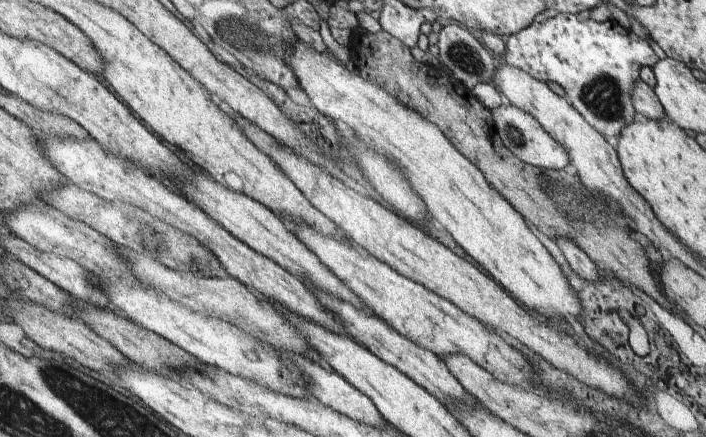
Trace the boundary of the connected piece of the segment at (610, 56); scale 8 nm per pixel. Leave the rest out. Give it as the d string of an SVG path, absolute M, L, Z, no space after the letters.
M559 13L544 22L534 21L532 26L508 36L504 63L526 71L540 82L557 82L571 98L578 112L603 135L620 137L622 130L637 117L632 90L645 66L653 67L660 59L643 34L636 29L626 29L614 19L597 22L579 20L572 13Z

